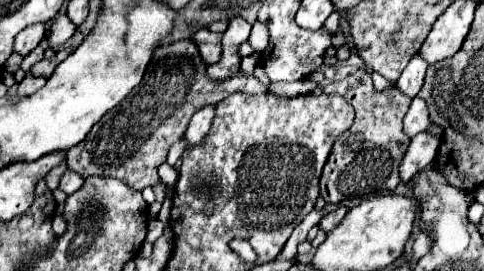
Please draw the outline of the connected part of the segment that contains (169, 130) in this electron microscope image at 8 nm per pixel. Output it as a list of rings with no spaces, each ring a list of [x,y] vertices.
[[[191,39],[159,47],[159,51],[155,51],[155,59],[151,59],[151,67],[147,67],[143,83],[139,83],[139,87],[135,87],[135,91],[131,91],[119,107],[115,107],[115,111],[103,115],[83,143],[67,151],[67,169],[81,177],[115,177],[139,191],[143,187],[157,185],[157,167],[167,161],[169,147],[181,139],[193,113],[209,103],[219,103],[237,91],[265,93],[267,87],[253,75],[245,75],[241,71],[223,81],[211,79],[199,49]]]

